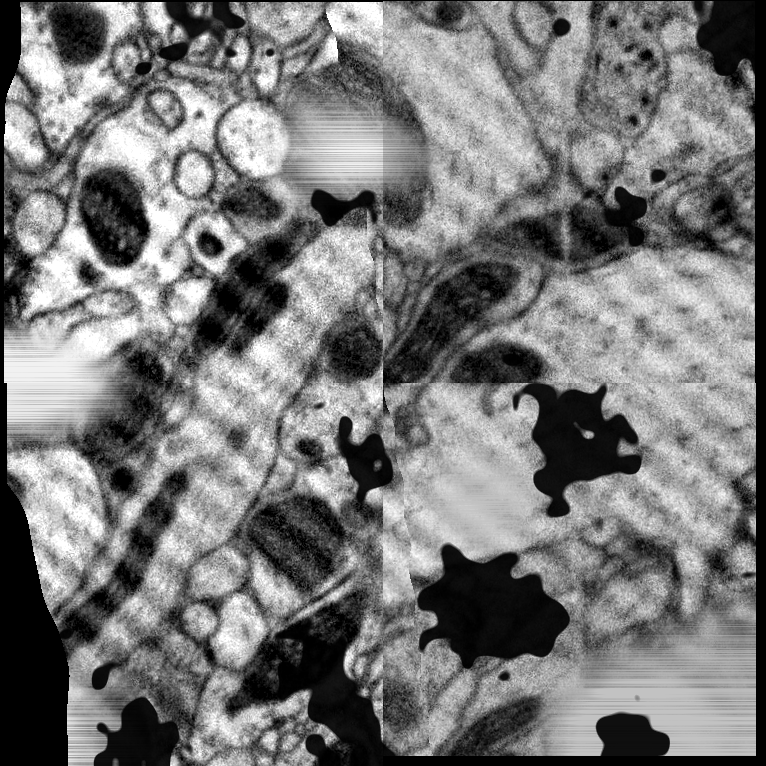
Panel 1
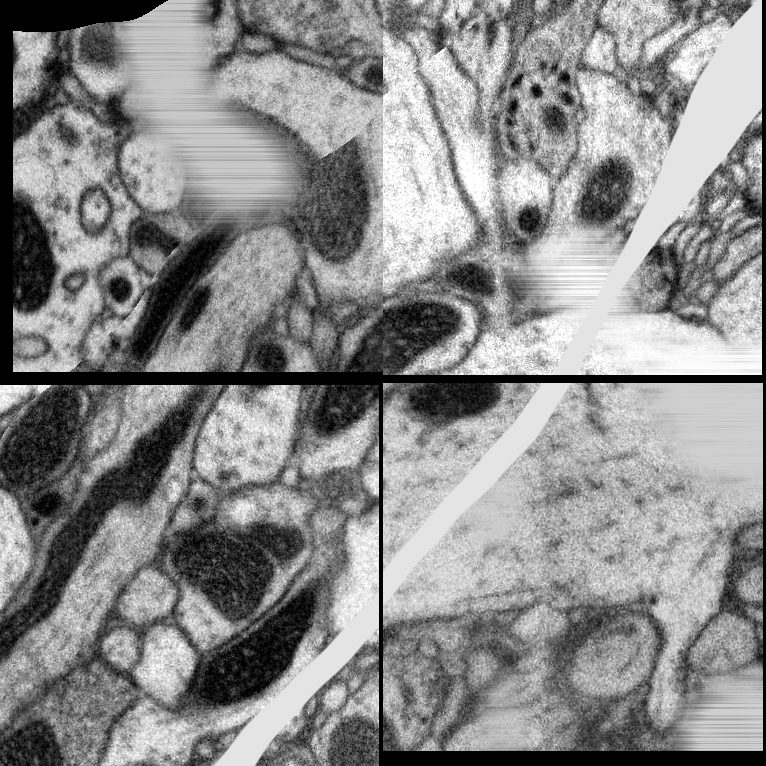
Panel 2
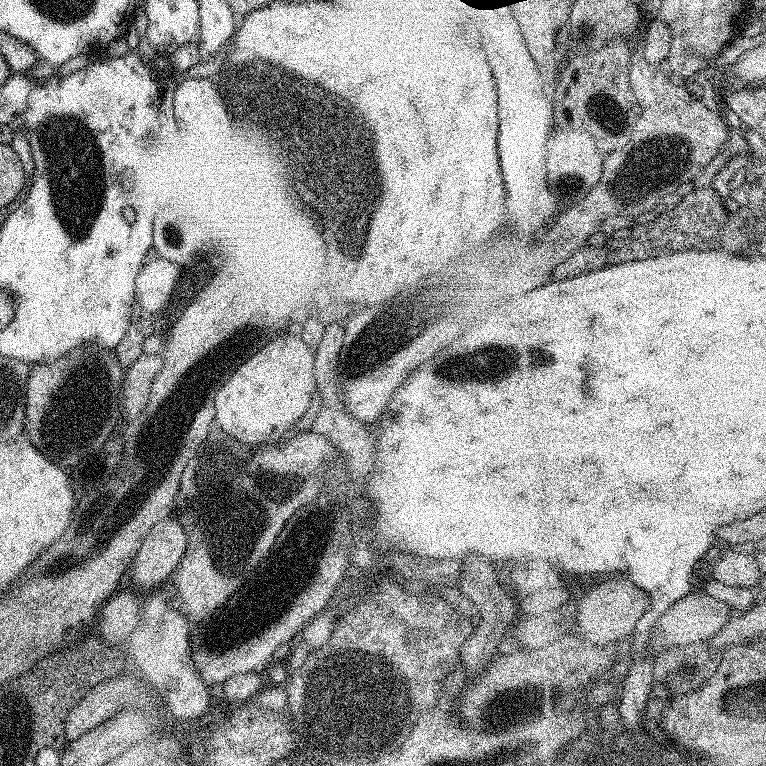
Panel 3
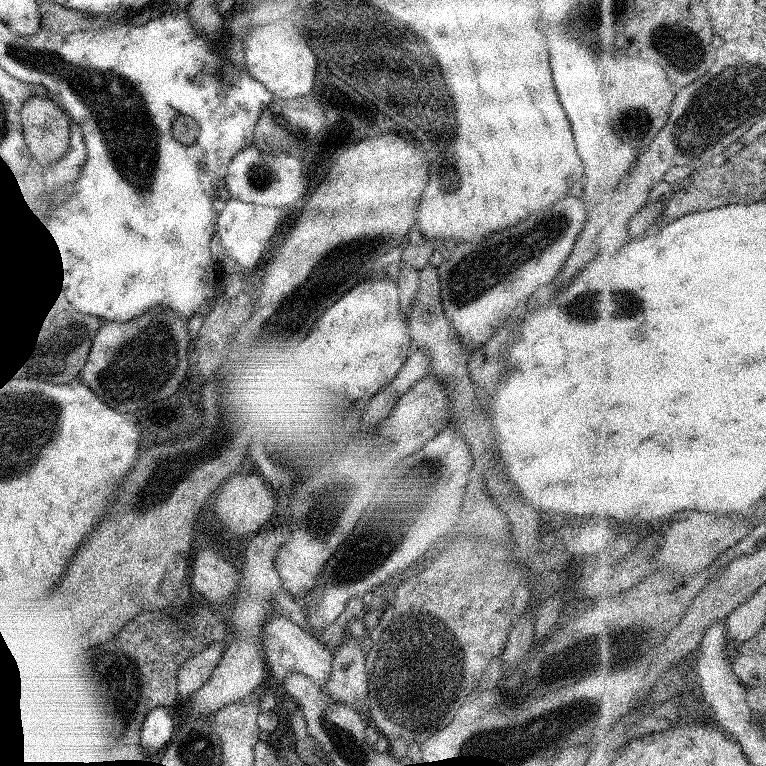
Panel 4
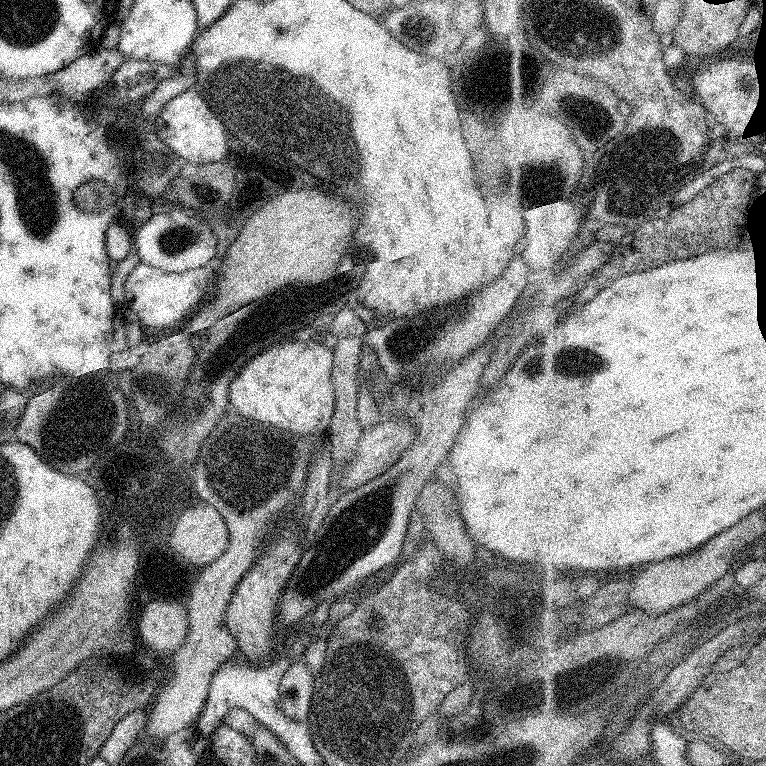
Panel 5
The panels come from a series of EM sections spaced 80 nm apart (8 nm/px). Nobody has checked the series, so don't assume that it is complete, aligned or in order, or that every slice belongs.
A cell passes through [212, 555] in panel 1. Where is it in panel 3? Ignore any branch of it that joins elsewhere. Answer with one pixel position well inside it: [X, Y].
[164, 546]

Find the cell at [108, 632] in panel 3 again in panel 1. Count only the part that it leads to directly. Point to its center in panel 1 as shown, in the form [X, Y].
[198, 621]

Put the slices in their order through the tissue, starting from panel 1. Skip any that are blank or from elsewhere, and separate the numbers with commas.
1, 2, 3, 4, 5

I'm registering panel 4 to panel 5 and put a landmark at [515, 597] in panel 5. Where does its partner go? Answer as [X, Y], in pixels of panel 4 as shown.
[570, 550]

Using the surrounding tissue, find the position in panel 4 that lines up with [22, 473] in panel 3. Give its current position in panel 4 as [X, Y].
[78, 406]

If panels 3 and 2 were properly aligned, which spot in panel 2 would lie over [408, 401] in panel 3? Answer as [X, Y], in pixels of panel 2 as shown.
[403, 433]

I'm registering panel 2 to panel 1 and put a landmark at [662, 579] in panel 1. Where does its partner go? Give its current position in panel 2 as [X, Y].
[635, 651]

